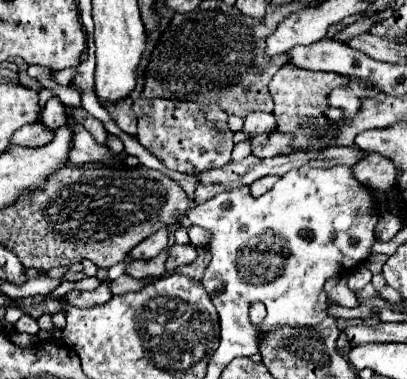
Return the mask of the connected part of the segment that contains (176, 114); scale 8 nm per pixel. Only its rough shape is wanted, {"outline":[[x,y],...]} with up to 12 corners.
{"outline":[[138,98],[136,140],[194,174],[232,160],[220,106]]}

